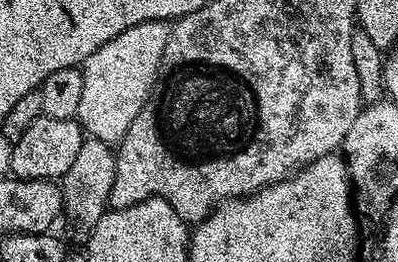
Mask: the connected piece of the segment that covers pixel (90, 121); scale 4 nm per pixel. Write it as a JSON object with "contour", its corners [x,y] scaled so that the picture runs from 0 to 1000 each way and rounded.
{"contour":[[[417,80],[332,95],[332,111],[312,111],[291,141],[281,141],[281,156],[251,172],[251,187],[241,187],[241,202],[231,202],[231,218],[221,218],[216,237],[204,244],[209,336],[191,450],[206,473],[209,504],[224,523],[209,527],[201,584],[191,595],[191,615],[181,615],[181,645],[171,645],[171,660],[156,672],[151,725],[163,748],[163,802],[209,821],[216,832],[219,870],[236,866],[259,809],[269,802],[286,687],[286,592],[279,565],[274,576],[256,546],[279,546],[279,553],[304,546],[312,508],[322,508],[322,477],[342,462],[342,431],[352,431],[357,405],[377,382],[377,347],[397,302],[402,233],[412,218],[412,172],[422,172],[430,115],[430,92]]]}

